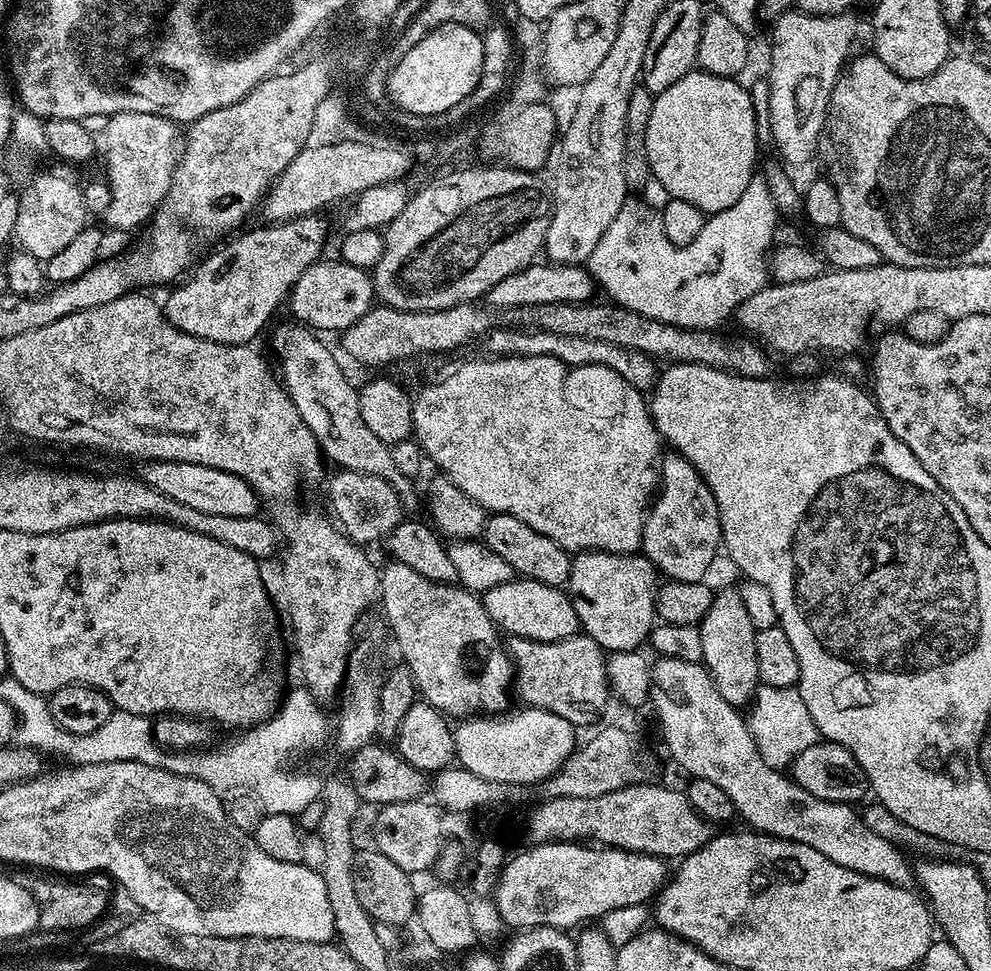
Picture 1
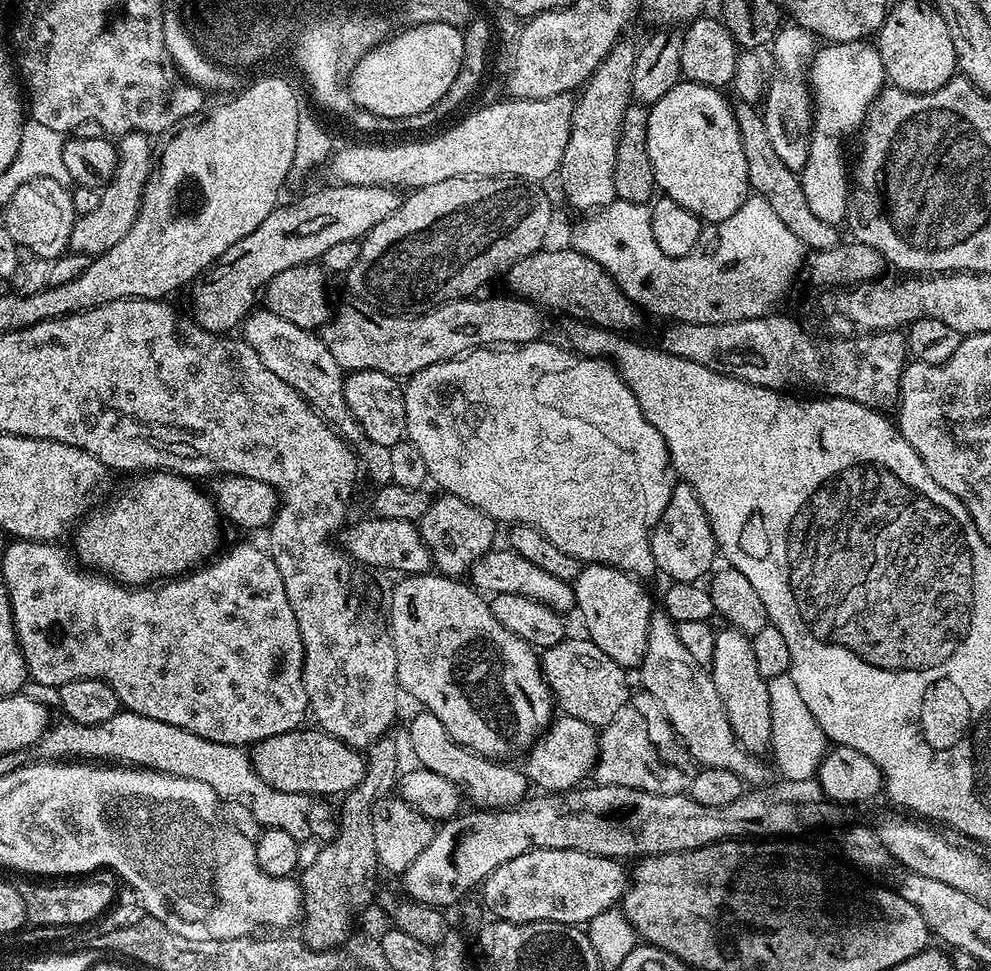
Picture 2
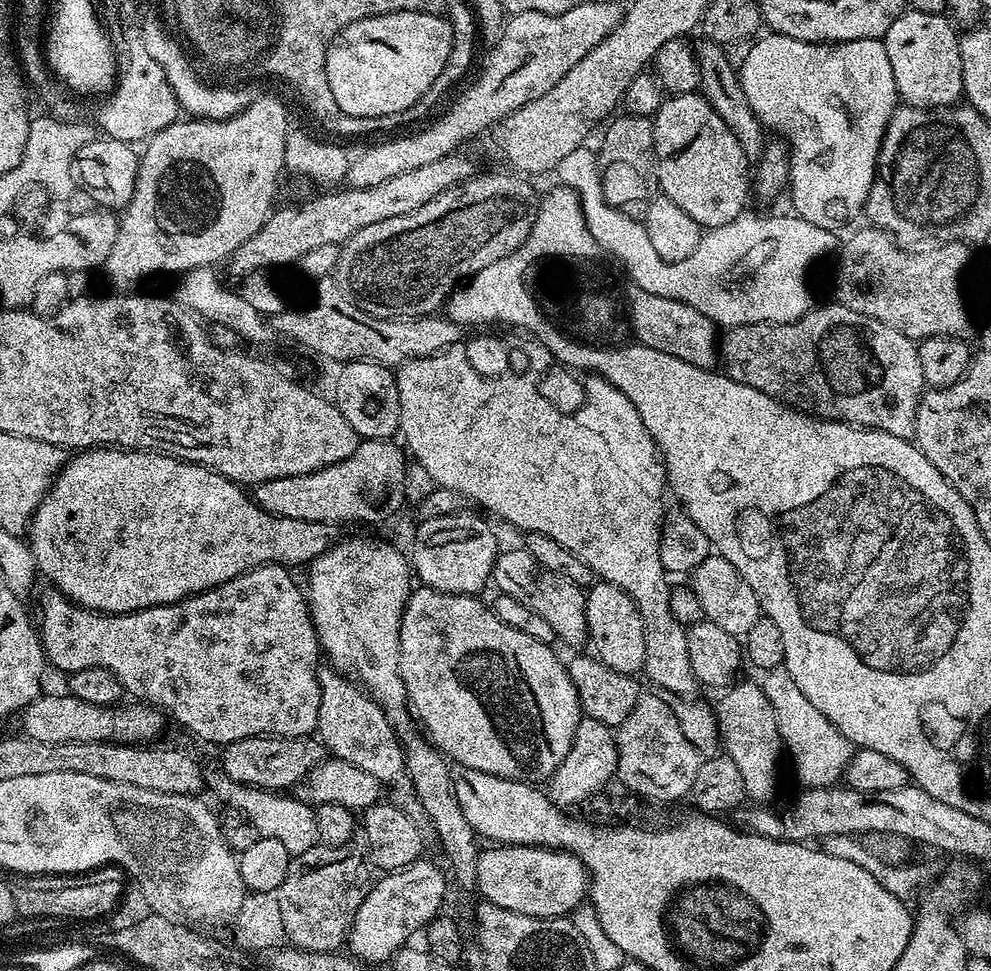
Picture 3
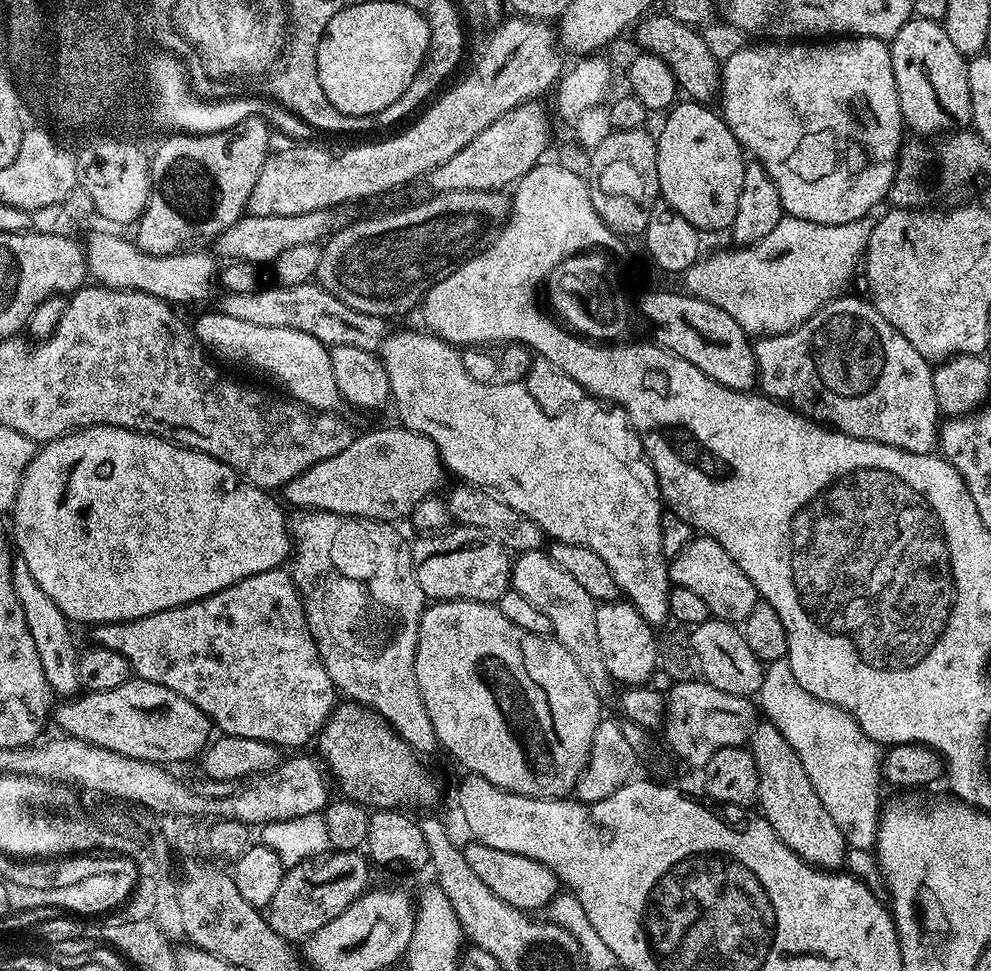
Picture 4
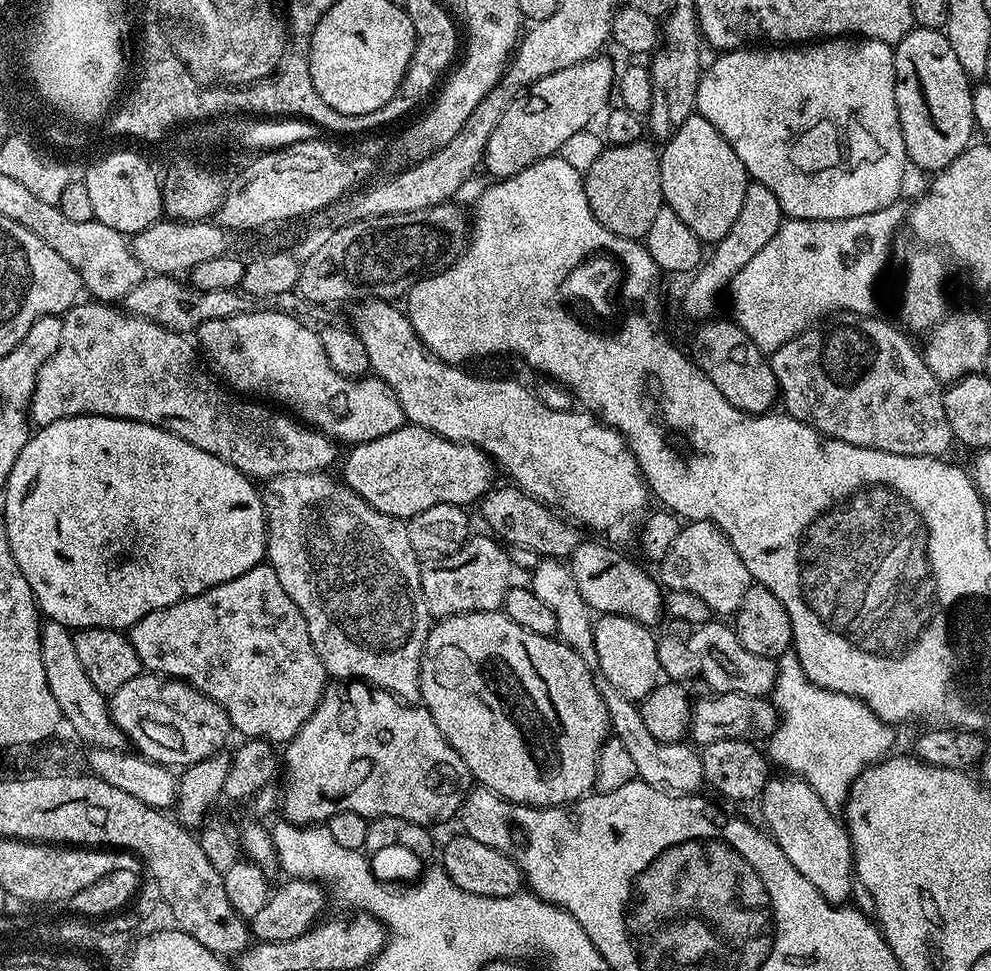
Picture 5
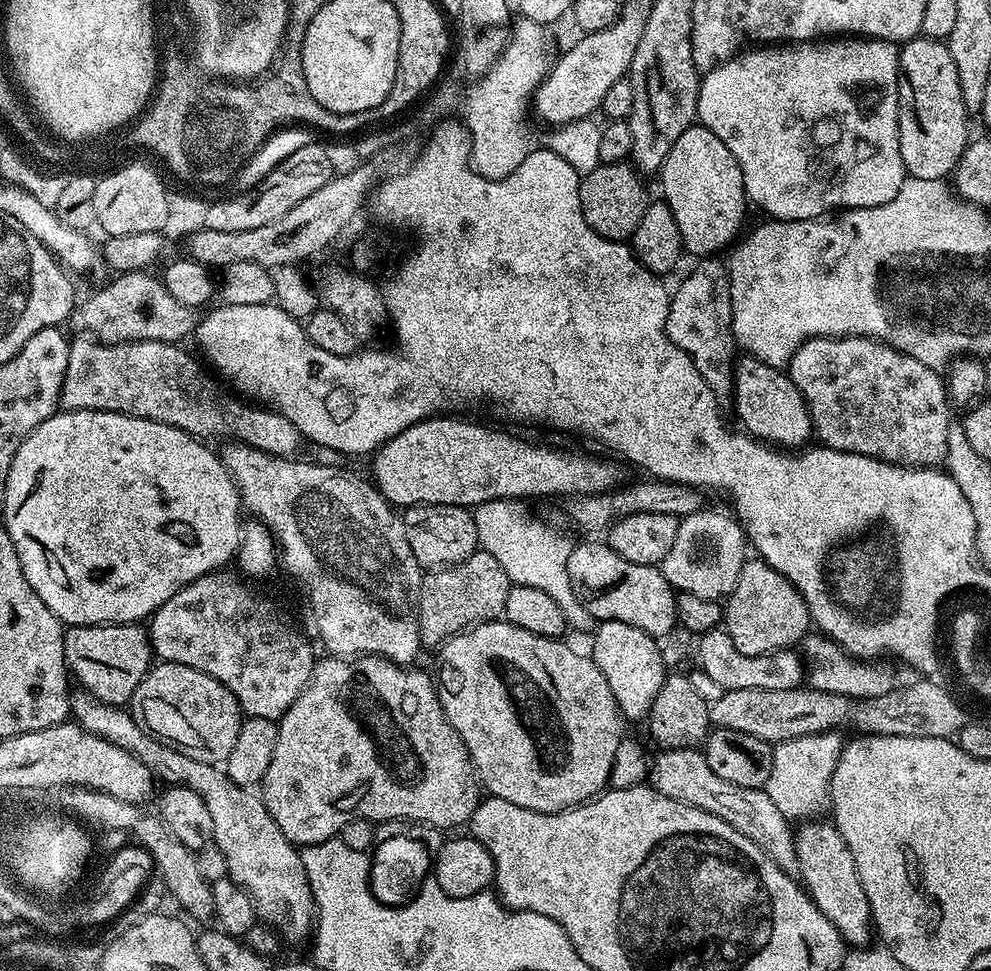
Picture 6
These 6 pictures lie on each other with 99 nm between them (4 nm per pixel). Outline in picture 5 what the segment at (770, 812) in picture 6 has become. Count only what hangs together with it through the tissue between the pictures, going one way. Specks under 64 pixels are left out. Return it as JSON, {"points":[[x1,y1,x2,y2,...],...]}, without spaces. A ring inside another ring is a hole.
{"points":[[596,676,596,685,606,702,611,735,620,740,622,746,626,746,639,779,645,780,650,786,663,788,664,791,673,794,696,794,705,787,702,758,700,752,691,743,658,742,658,738,654,738,650,730,646,730,646,722,642,722,637,701,628,700,626,694,618,694,618,690,614,690,614,686,610,686,610,682,606,682,604,676]]}

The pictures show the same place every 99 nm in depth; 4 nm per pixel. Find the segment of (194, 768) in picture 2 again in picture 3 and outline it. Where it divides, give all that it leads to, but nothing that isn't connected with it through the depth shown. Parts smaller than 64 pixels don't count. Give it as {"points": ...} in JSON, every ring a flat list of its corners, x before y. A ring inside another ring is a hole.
{"points":[[222,770,208,772,206,776,207,787,212,787,220,796,228,796,227,803,233,808,241,808,248,815,250,822,254,822,257,833,266,838,278,838,282,846,293,854,310,850,318,844,318,822,316,810,311,804,305,804,303,800,290,794,273,794,271,791,247,784,239,784,230,779]]}

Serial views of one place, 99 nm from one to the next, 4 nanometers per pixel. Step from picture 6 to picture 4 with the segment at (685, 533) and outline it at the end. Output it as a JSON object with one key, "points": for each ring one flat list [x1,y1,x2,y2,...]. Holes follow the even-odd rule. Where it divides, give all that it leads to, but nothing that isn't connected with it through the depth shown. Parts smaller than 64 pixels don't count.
{"points":[[703,534,693,535,688,544,682,546,678,555,671,557,668,578,675,587,698,594,698,598,706,602,709,613,715,619,728,620,737,626,743,625,750,610,758,602,756,588,750,578,746,578,738,562,734,562,734,558,730,558,730,554,726,554,726,550,722,550,722,546,714,542,714,538]]}

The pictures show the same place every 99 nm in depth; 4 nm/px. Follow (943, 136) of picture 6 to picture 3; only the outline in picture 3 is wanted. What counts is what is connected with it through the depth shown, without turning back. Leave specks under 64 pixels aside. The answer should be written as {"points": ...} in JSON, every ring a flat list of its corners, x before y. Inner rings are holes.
{"points":[[908,8,901,12,882,37,886,58,894,70,897,97,909,108,951,108,963,97,960,36,944,14,922,14]]}

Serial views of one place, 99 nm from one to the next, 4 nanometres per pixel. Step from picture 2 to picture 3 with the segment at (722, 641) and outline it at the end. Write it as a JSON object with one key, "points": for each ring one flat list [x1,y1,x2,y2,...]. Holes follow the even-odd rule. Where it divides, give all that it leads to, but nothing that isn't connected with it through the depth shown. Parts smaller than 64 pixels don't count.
{"points":[[740,678,723,689,720,706,716,712,719,719,719,733,722,735,722,748,742,773,746,782,746,797,760,806,773,803,776,791,780,788,780,763,785,763,786,749,780,731,774,706,766,698,763,687,752,680]]}

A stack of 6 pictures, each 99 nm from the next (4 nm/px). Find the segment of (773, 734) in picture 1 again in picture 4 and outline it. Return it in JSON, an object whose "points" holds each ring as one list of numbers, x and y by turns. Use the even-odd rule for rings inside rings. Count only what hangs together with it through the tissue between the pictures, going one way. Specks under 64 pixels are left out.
{"points":[[788,659,767,661,762,686,758,693,758,708,766,715,767,723,774,725,790,742,798,762,806,769,806,778,818,794,826,814,834,818,844,836,845,845,871,849,876,843,876,825,880,784,881,745,871,740,858,726,858,722,843,708,806,694,798,686,798,678,790,674]]}

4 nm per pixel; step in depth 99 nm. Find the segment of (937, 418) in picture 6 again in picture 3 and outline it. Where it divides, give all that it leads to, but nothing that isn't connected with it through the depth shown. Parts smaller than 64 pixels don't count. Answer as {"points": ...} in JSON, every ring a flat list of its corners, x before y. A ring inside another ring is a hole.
{"points":[[829,302,821,308,809,308,806,315,794,322,747,324,727,329,723,333,718,356,722,368,724,364,723,371,731,380,754,386,754,390,762,390,762,394,798,412,912,440,916,434,918,406,926,391,922,362,918,362,916,350,917,345,909,336,894,330,886,322,878,322,878,318,870,318,866,314,858,314,858,310]]}

